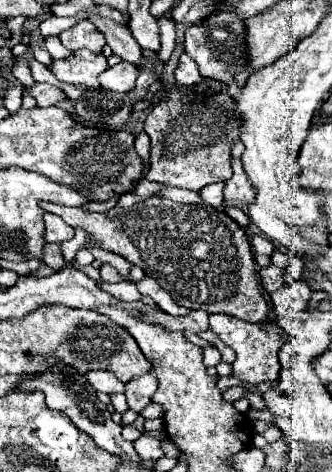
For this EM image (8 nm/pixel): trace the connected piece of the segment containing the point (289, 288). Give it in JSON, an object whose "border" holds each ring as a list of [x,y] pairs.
{"border":[[[284,283],[280,291],[274,291],[270,295],[272,299],[272,311],[276,317],[298,317],[304,311],[310,311],[310,299],[312,291],[306,283]]]}

